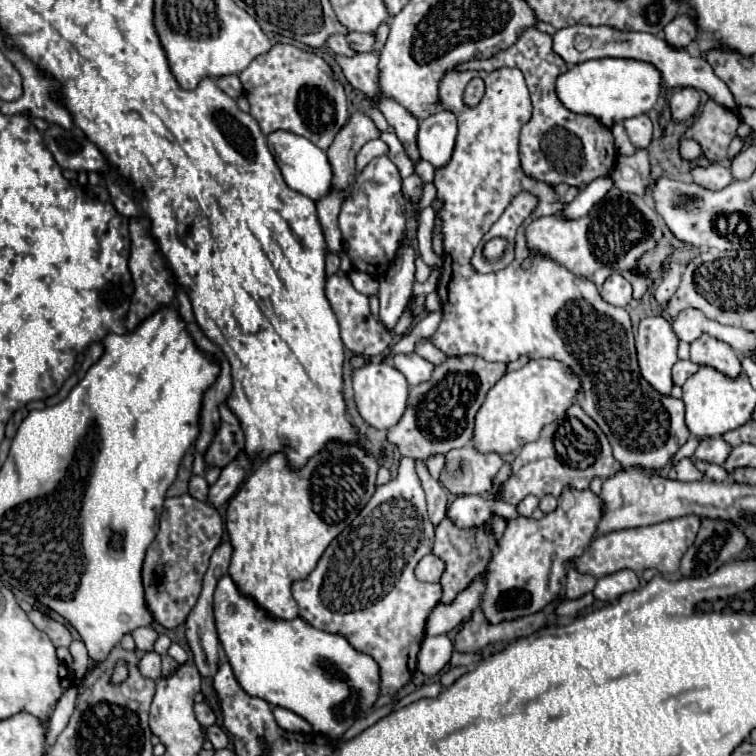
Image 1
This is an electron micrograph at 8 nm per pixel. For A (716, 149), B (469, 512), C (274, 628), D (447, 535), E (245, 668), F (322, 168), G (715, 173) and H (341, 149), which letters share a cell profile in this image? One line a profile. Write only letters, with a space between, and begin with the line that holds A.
A
B
C E
D
F
G
H

